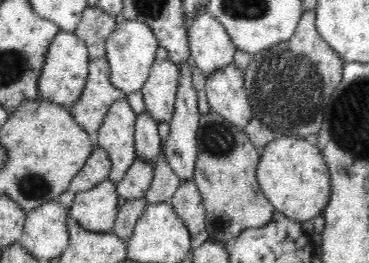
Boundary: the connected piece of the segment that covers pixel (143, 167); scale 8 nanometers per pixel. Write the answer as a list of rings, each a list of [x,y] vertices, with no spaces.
[[[136,158],[135,162],[126,171],[124,178],[115,183],[117,195],[127,201],[144,197],[154,173],[154,162],[144,162]]]

